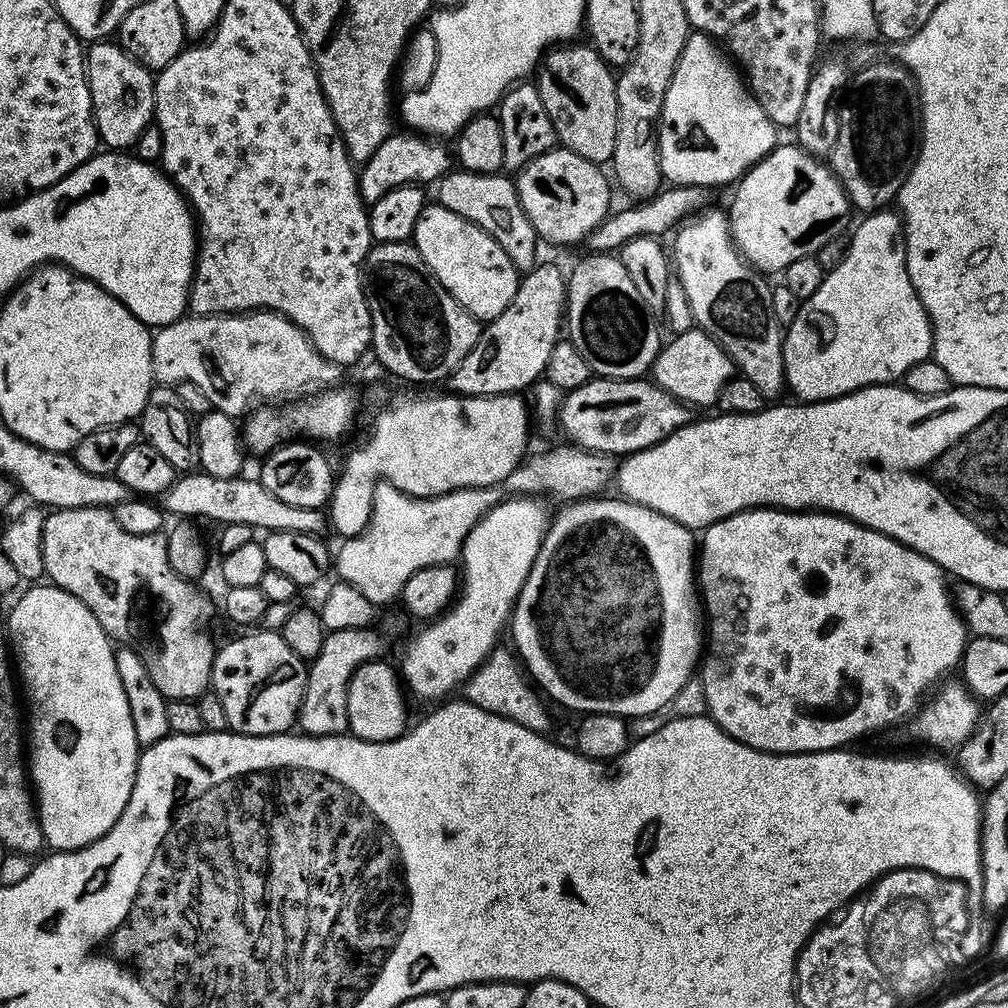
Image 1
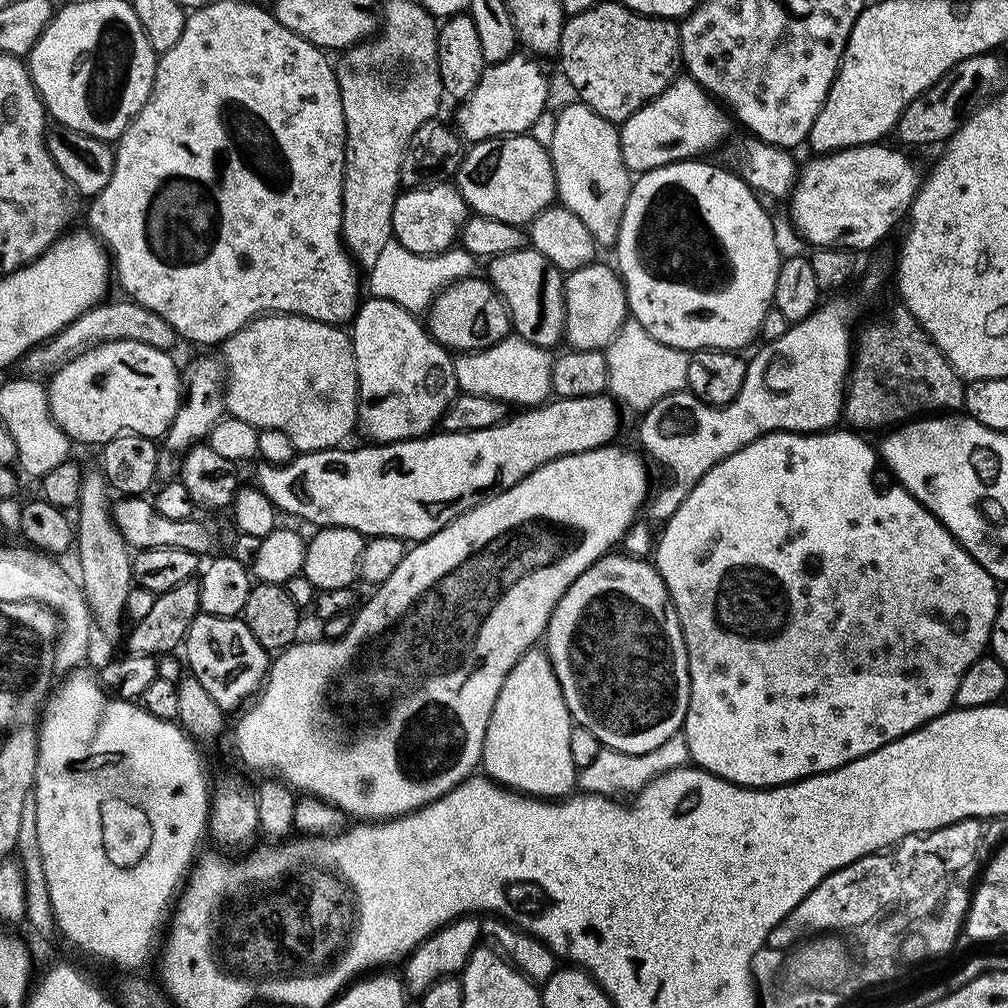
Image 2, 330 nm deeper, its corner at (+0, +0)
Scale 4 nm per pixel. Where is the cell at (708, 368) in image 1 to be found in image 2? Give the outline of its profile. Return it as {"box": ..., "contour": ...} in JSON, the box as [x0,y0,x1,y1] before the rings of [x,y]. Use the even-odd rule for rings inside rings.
{"box":[254,394,620,542],"contour":[[[607,394],[591,396],[590,398],[552,398],[543,406],[532,406],[527,410],[520,410],[517,416],[509,415],[500,423],[483,428],[482,430],[474,430],[473,432],[445,432],[443,430],[433,431],[427,436],[418,436],[414,440],[399,440],[393,444],[377,444],[373,443],[372,448],[348,448],[349,446],[341,446],[339,448],[323,448],[320,452],[301,452],[292,459],[289,464],[266,464],[261,463],[260,469],[256,472],[254,484],[259,490],[270,500],[273,506],[281,513],[289,512],[292,516],[297,516],[300,520],[305,520],[308,524],[316,524],[312,526],[323,526],[326,528],[353,528],[358,530],[366,538],[373,536],[393,536],[405,542],[419,542],[430,538],[438,530],[446,527],[451,520],[458,518],[464,512],[470,511],[474,506],[478,506],[483,500],[489,500],[490,497],[496,495],[497,492],[504,492],[510,486],[514,486],[518,482],[522,482],[522,478],[529,476],[534,470],[538,470],[538,466],[542,466],[551,460],[557,460],[563,456],[573,456],[574,454],[582,454],[589,452],[595,448],[607,448],[613,443],[612,440],[616,436],[616,427],[620,424],[620,416],[616,413],[618,409],[617,401],[613,400]]]}

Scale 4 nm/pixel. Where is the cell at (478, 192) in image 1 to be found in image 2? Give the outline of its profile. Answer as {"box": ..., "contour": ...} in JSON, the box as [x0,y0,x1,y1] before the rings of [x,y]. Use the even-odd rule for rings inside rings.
{"box":[392,182,469,256],"contour":[[[441,182],[423,188],[409,188],[401,191],[394,202],[392,238],[414,254],[436,256],[439,252],[447,252],[459,241],[460,231],[469,215],[469,206],[455,183]]]}

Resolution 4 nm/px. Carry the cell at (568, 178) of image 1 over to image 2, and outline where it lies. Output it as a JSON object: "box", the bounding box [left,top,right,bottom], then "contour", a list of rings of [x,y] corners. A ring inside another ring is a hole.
{"box":[454,134,557,226],"contour":[[[531,134],[475,141],[465,151],[454,183],[475,215],[498,218],[498,222],[517,226],[531,225],[534,217],[557,199],[556,175],[549,149]]]}

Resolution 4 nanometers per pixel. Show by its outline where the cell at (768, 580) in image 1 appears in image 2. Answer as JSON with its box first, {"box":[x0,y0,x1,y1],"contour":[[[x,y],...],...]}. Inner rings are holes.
{"box":[654,430,1001,788],"contour":[[[852,430],[836,432],[771,432],[758,437],[750,446],[730,454],[722,462],[715,464],[710,471],[703,476],[690,490],[690,494],[674,510],[674,514],[668,517],[663,525],[664,533],[659,533],[654,544],[654,563],[660,571],[660,576],[666,582],[670,590],[670,598],[674,602],[674,610],[678,614],[680,629],[684,635],[684,645],[688,651],[688,673],[690,674],[690,702],[686,710],[686,718],[682,734],[688,743],[688,754],[691,763],[697,768],[704,768],[710,774],[721,776],[731,784],[741,784],[743,788],[776,788],[779,784],[794,784],[798,780],[805,780],[807,776],[817,776],[823,772],[829,772],[835,768],[841,768],[843,764],[854,762],[906,734],[916,732],[926,722],[938,718],[943,712],[949,711],[955,705],[958,694],[958,682],[962,682],[962,674],[974,666],[979,656],[989,651],[988,639],[994,626],[994,618],[998,614],[998,602],[1001,589],[997,580],[983,568],[969,552],[914,498],[902,485],[892,482],[889,488],[879,488],[876,485],[876,464],[878,468],[878,452],[875,447],[867,444],[863,435]]]}

